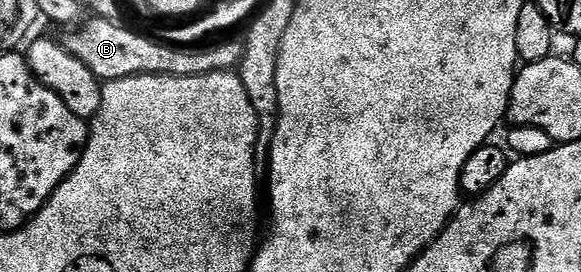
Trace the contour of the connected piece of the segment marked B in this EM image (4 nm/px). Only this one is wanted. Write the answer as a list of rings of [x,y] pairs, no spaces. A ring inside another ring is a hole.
[[[88,19],[79,27],[73,28],[68,38],[63,38],[64,48],[70,51],[90,71],[101,83],[126,79],[127,77],[201,77],[204,73],[222,73],[232,71],[240,64],[240,57],[244,54],[243,44],[239,40],[224,41],[221,45],[212,45],[205,53],[195,53],[192,47],[177,47],[175,44],[163,45],[160,41],[151,41],[148,37],[143,37],[140,33],[135,33],[132,29],[123,29],[123,24],[115,21],[102,21],[99,19]]]

